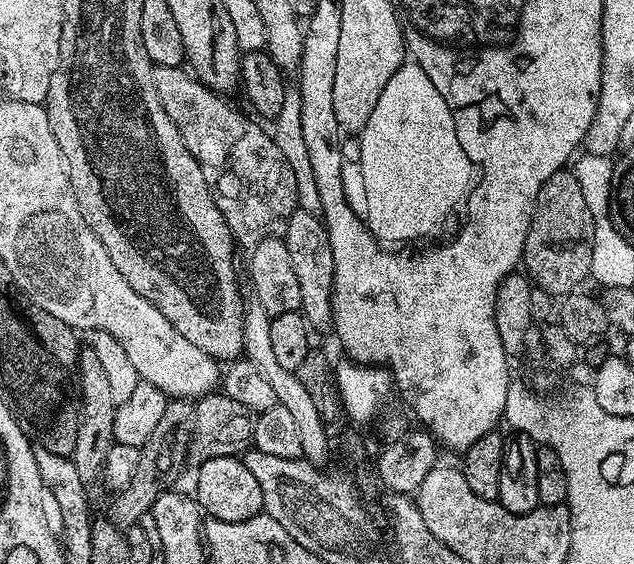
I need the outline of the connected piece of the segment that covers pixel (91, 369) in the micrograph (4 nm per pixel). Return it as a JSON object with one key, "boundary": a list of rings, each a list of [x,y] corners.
{"boundary":[[[89,347],[79,351],[79,394],[83,400],[83,415],[79,419],[77,431],[77,447],[69,450],[69,458],[76,465],[77,474],[87,487],[93,486],[103,476],[103,464],[109,455],[112,445],[116,444],[114,437],[114,415],[116,405],[109,388],[105,370],[101,367],[97,355]]]}

